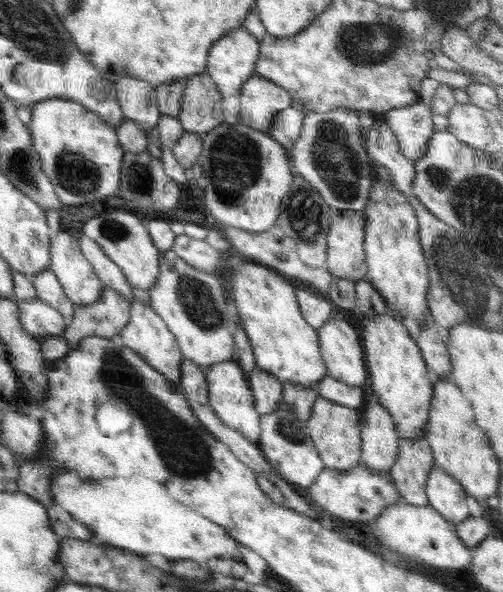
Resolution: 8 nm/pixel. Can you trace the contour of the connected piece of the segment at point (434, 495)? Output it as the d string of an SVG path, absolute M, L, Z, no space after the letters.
M433 468L428 479L426 485L428 504L450 523L462 523L469 516L469 509L465 500L468 494L461 484L454 476L439 468Z

